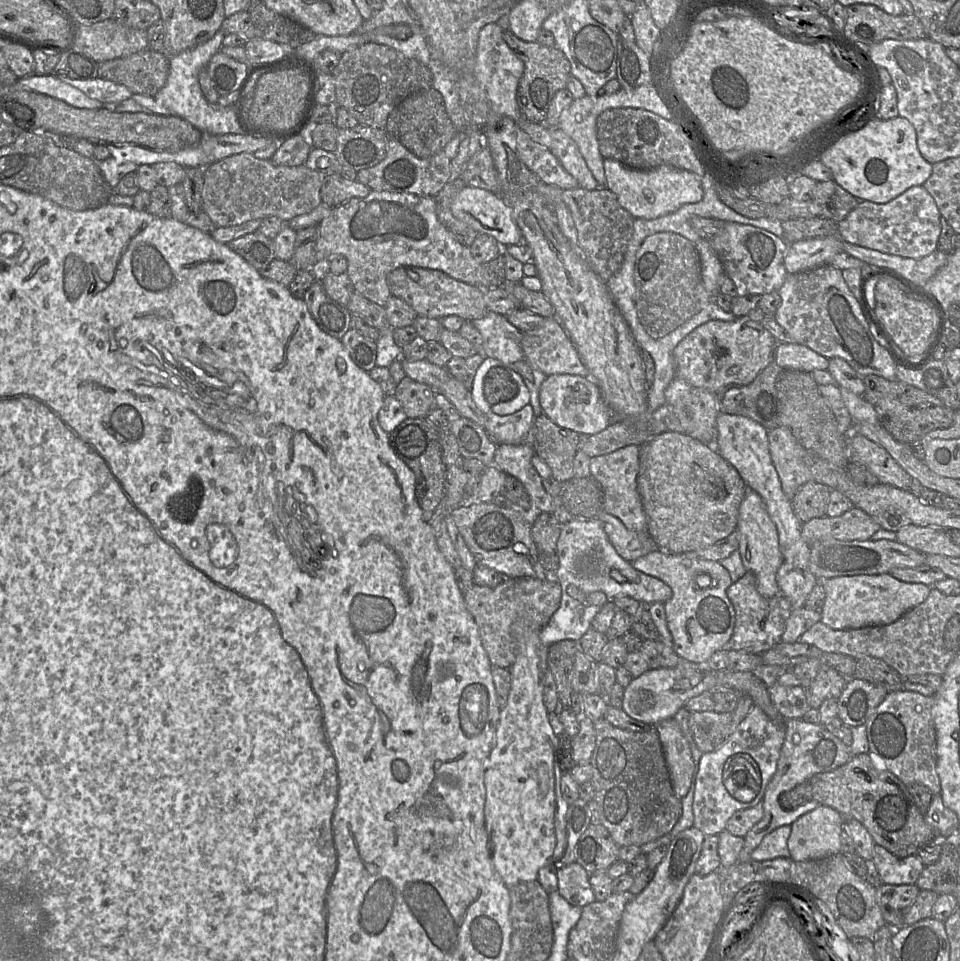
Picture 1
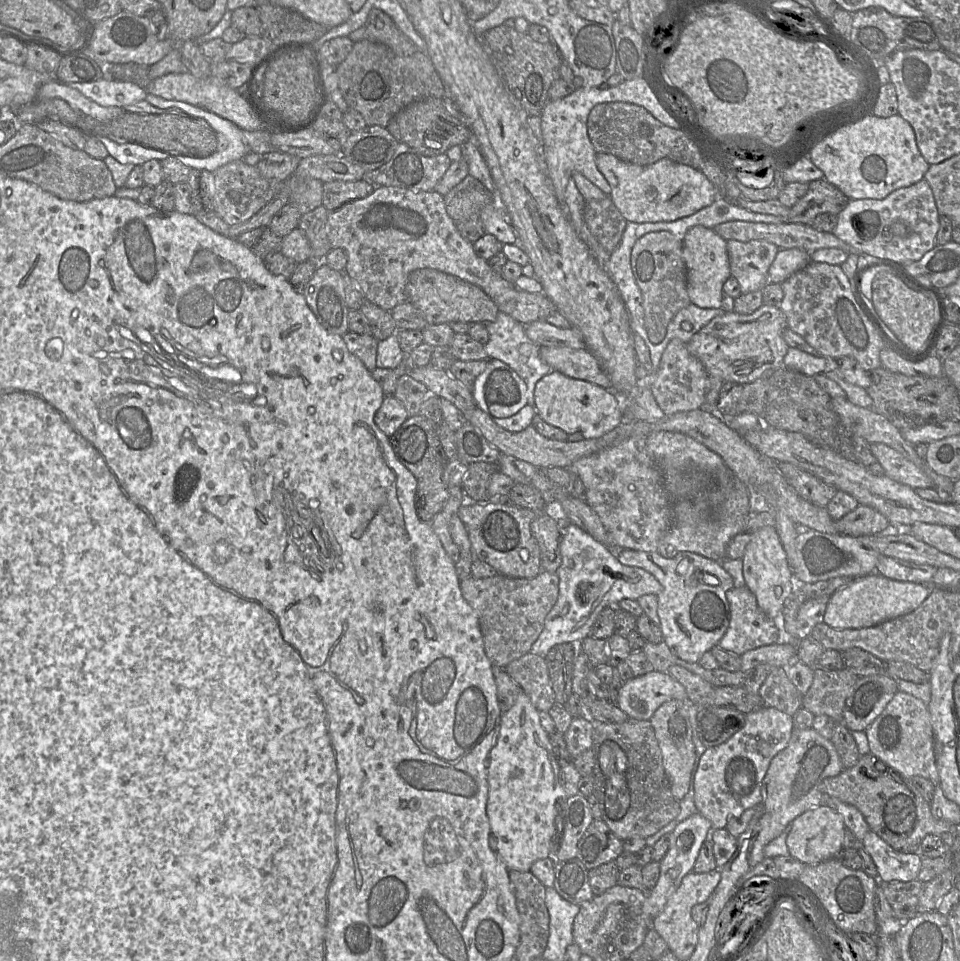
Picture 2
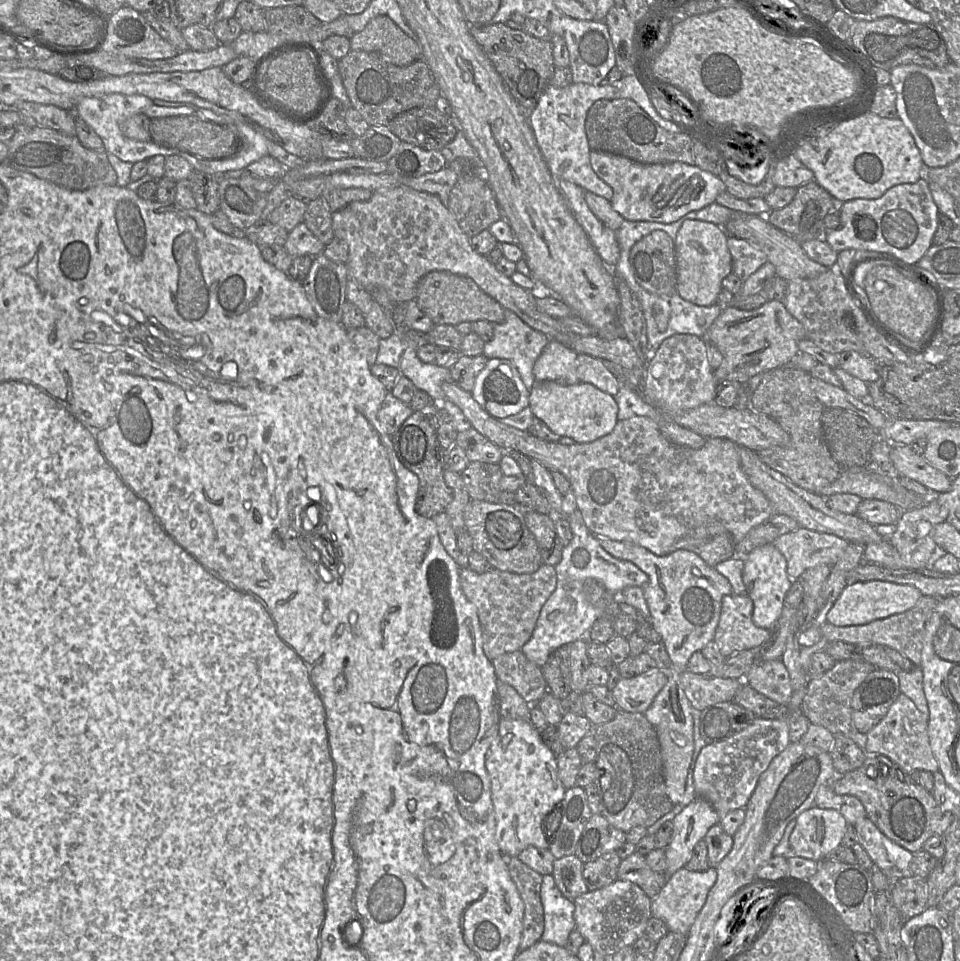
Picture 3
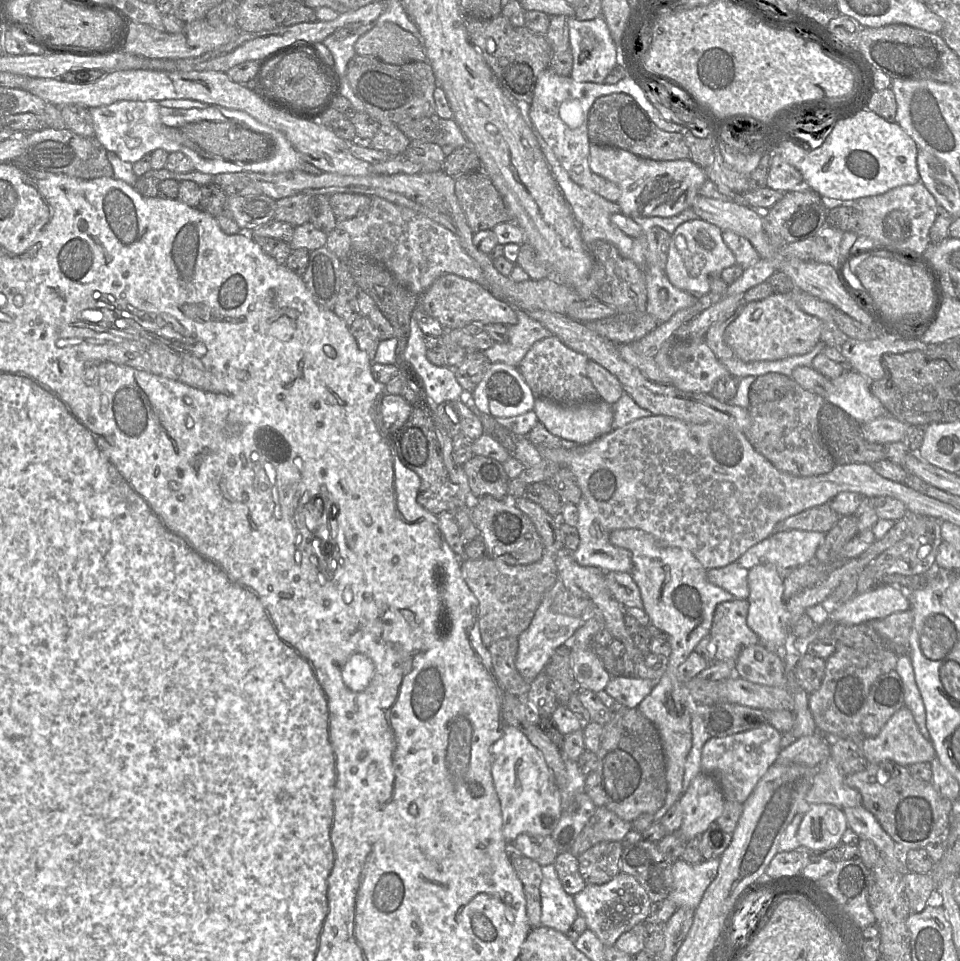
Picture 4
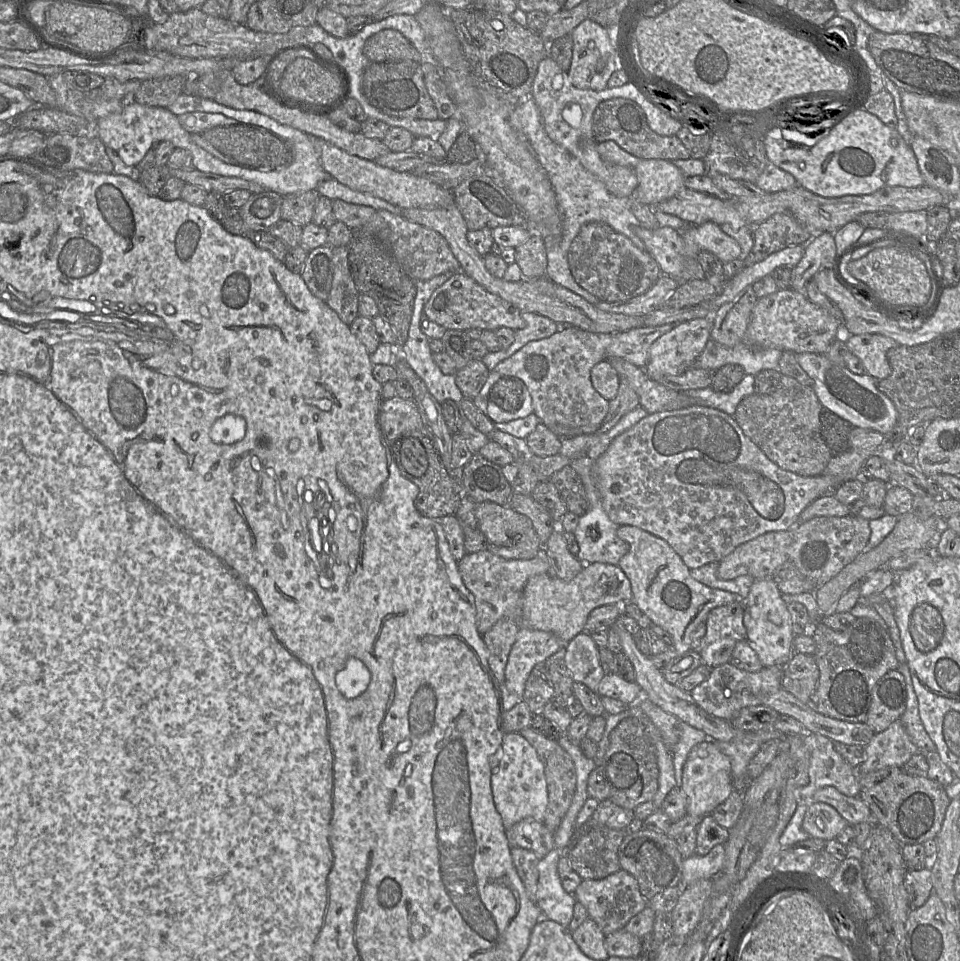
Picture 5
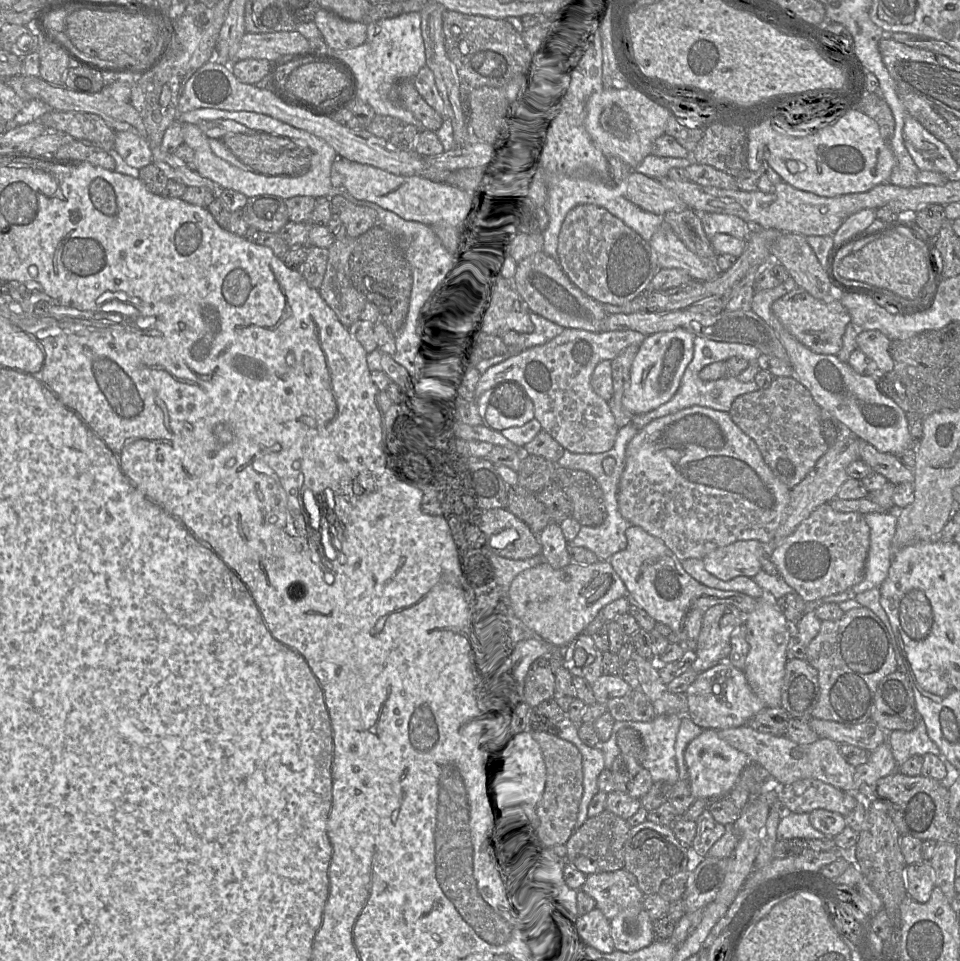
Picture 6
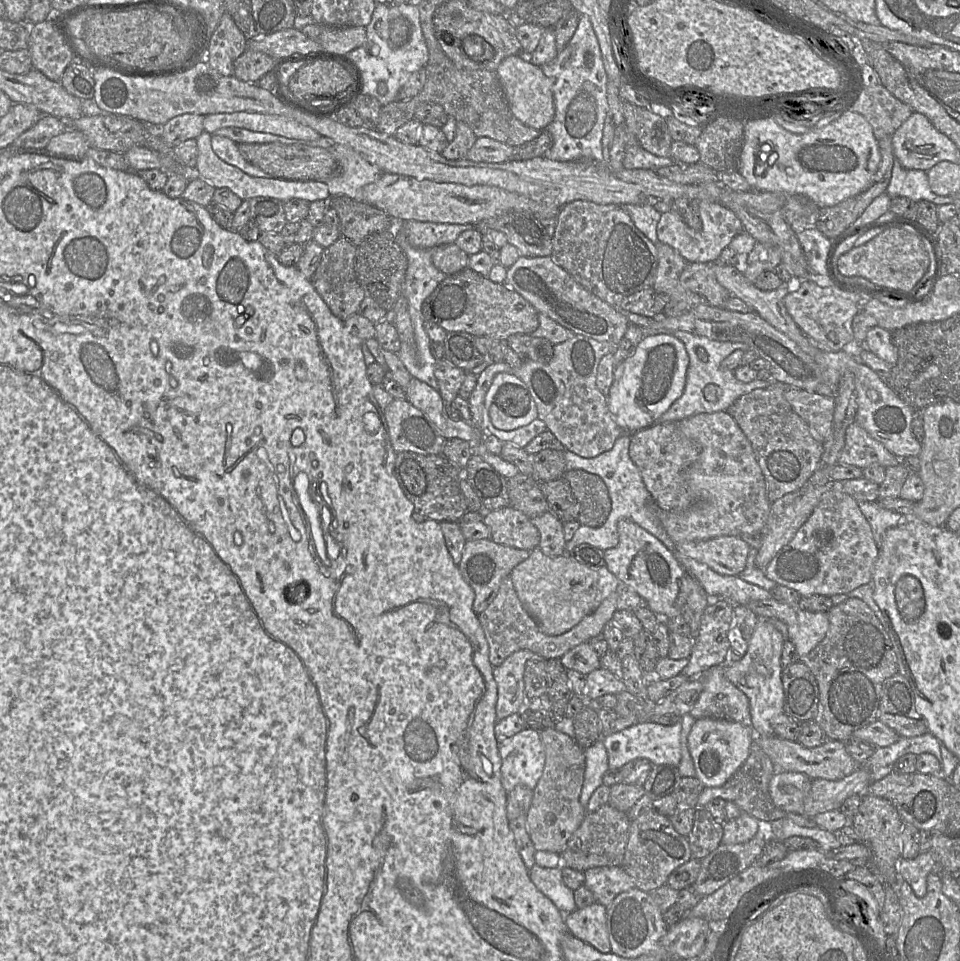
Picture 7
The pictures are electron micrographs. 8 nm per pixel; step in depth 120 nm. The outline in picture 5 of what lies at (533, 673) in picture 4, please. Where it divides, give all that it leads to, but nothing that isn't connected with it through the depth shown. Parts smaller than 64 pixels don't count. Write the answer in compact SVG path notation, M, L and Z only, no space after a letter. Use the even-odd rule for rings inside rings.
M520 628L505 667L505 681L501 684L504 711L524 701L525 684L533 667L545 662L560 648L562 642L553 633Z

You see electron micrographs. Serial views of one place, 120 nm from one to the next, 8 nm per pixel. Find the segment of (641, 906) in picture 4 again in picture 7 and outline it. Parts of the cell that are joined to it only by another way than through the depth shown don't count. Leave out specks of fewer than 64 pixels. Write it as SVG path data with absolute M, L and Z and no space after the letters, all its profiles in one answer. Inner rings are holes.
M621 866L590 868L583 873L584 886L594 894L596 902L606 908L616 896L635 888L633 879Z

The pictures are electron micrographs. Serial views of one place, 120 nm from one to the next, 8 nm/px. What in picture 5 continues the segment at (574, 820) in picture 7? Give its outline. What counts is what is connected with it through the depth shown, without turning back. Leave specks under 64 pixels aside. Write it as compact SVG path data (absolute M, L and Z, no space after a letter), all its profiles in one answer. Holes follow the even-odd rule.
M533 728L519 733L536 749L544 764L548 790L548 804L543 824L555 833L566 815L576 792L576 769L570 755L557 741L551 741Z

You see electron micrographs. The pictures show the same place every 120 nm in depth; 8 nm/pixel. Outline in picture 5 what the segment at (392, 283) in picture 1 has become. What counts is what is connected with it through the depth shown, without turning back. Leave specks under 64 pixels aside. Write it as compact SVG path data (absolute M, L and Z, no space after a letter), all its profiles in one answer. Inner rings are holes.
M463 271L453 273L432 293L423 307L423 314L446 330L479 329L495 331L500 327L507 327L515 331L526 326L521 313L511 303L490 293Z

